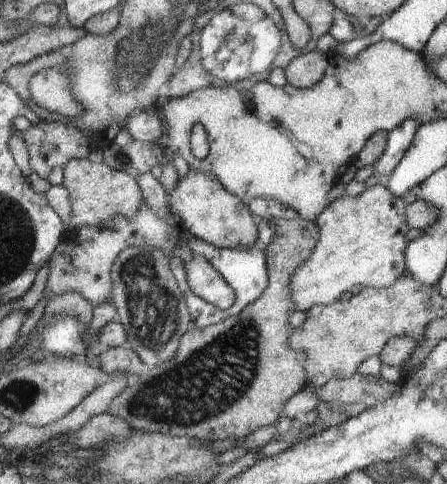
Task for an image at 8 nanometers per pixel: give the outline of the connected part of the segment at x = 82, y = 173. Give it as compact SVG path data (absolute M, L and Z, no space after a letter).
M88 158L68 160L63 166L63 185L70 196L70 227L108 226L116 216L134 218L143 202L137 179L104 163L94 163Z

